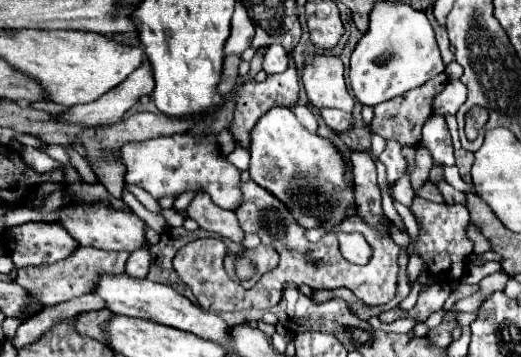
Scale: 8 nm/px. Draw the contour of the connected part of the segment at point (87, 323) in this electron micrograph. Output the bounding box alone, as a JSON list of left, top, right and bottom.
[74,310,112,340]

